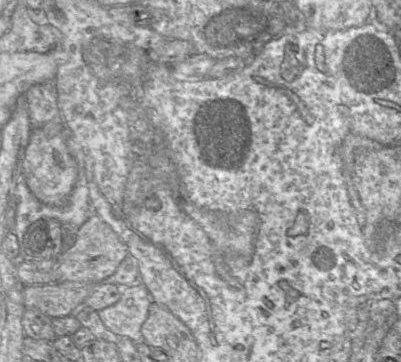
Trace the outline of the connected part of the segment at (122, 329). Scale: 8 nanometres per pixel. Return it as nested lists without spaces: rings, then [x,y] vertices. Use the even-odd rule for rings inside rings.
[[[143,284],[124,289],[119,301],[98,311],[104,325],[119,337],[128,337],[135,344],[144,342],[141,327],[146,320],[152,299]]]

